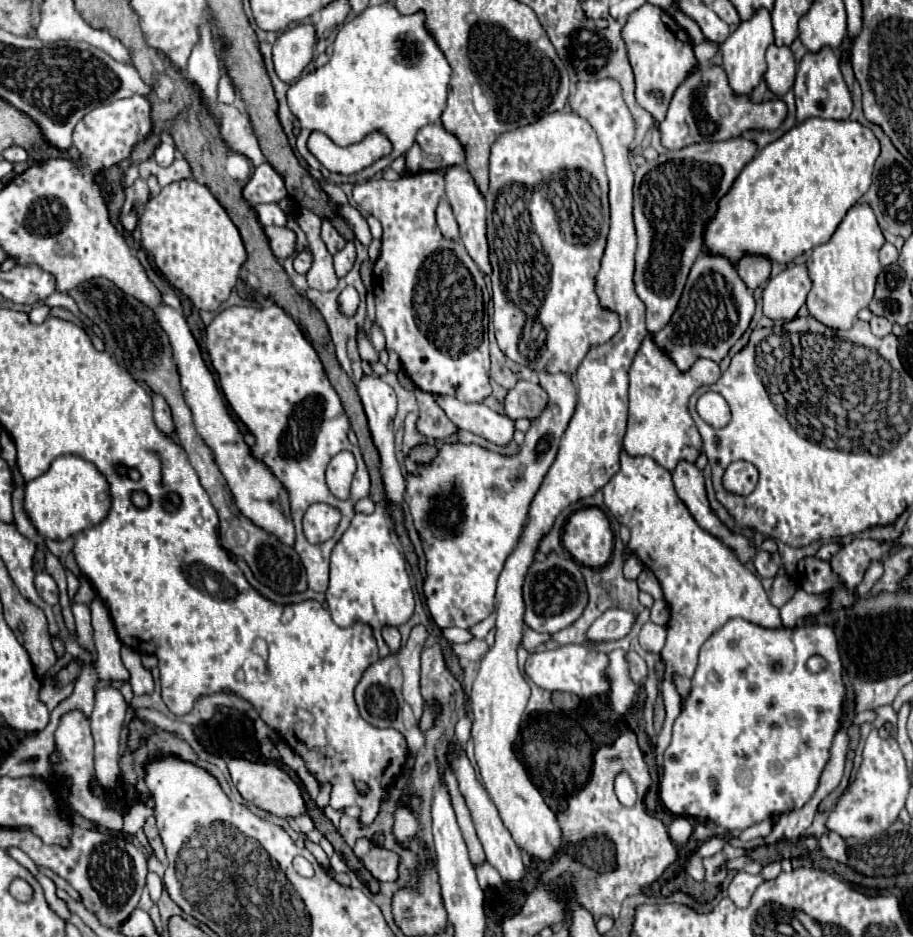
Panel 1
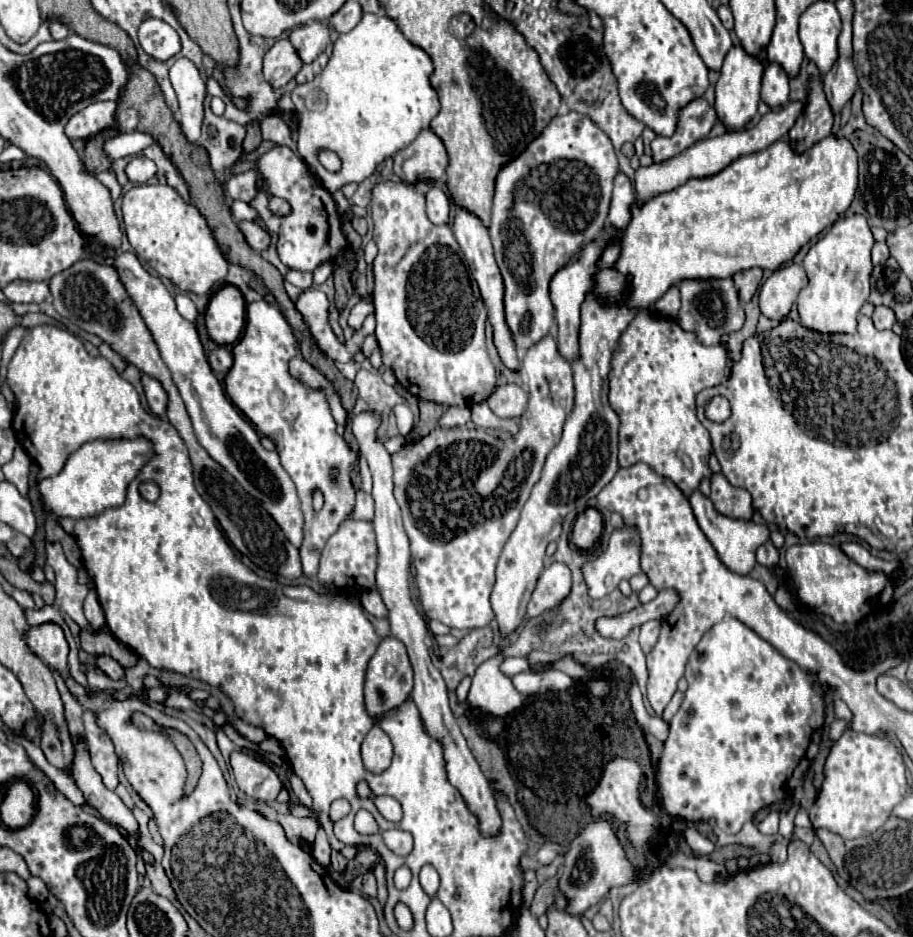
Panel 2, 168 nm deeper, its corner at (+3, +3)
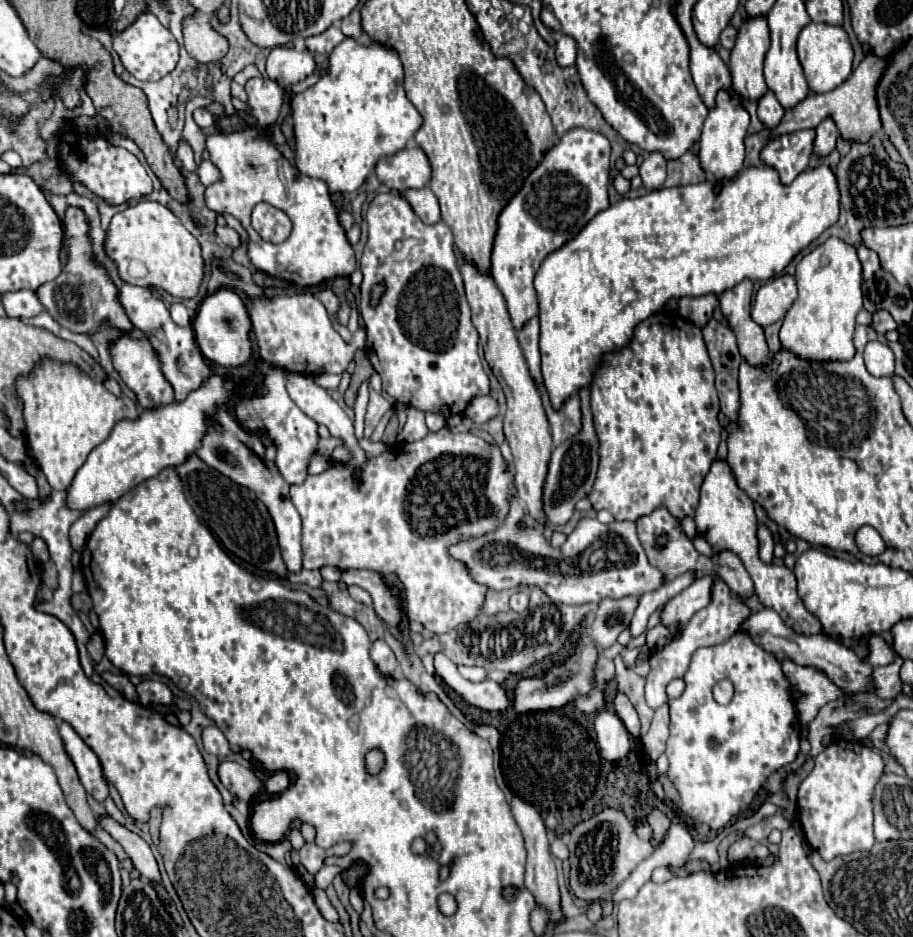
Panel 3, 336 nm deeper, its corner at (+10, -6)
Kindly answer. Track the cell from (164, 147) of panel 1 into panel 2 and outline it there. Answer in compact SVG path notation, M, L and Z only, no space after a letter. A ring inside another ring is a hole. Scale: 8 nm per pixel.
M123 132L119 136L107 138L105 144L103 144L103 150L105 150L105 156L109 160L119 160L123 156L139 154L151 142L155 142L155 140L149 134L143 134L143 132Z

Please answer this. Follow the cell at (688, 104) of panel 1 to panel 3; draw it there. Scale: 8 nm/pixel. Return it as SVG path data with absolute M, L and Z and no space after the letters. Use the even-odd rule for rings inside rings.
M648 153L640 165L640 177L646 189L660 189L666 179L666 159L662 153Z

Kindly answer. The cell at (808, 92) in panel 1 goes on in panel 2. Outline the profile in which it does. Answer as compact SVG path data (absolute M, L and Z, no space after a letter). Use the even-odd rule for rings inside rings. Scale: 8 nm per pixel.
M811 78L809 82L811 82L811 94L807 96L805 110L787 134L791 142L795 142L795 150L807 150L811 142L819 142L819 138L827 138L833 126L833 112L825 98L823 84L815 78Z

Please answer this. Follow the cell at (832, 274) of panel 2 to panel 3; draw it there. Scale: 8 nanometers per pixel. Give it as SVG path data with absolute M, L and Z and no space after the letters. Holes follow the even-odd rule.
M830 237L826 243L802 257L796 265L794 277L798 283L798 299L784 317L780 329L782 347L812 361L852 359L854 325L856 315L862 309L862 265L856 247L838 237Z

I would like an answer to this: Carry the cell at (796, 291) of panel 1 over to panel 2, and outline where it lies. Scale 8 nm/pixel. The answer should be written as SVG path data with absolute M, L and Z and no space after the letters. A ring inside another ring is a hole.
M789 264L775 270L759 290L761 314L771 320L783 320L805 286L807 274L801 264Z

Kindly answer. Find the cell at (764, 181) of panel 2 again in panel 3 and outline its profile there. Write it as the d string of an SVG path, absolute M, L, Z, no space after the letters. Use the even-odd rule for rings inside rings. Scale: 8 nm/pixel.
M768 165L746 167L746 169L738 171L736 177L732 177L732 179L724 179L724 181L706 179L706 181L696 183L696 185L656 189L656 191L650 191L648 195L644 195L644 197L622 199L616 205L610 205L606 211L600 211L600 215L596 215L572 241L568 241L562 249L550 253L544 259L544 263L540 265L540 269L536 273L536 279L534 279L534 287L536 287L536 293L538 293L538 301L540 301L538 317L540 317L542 375L544 375L544 385L546 385L546 391L550 395L552 407L558 409L566 401L568 395L576 393L580 387L588 387L592 383L594 369L598 367L600 355L604 351L616 351L616 347L624 347L624 343L628 343L628 339L632 337L632 327L636 327L636 323L640 323L640 319L646 319L648 315L654 315L656 311L660 311L662 305L666 305L670 299L700 297L700 295L708 295L708 293L720 295L724 289L734 287L742 279L752 279L752 281L772 279L772 277L776 277L784 271L784 267L794 259L796 253L800 253L816 237L820 237L830 225L834 225L838 221L838 217L840 217L840 187L838 187L838 179L836 179L834 171L828 165L818 165L814 169L802 171L790 185L784 185L780 181L778 171L768 167ZM716 187L720 189L718 193L714 193Z

